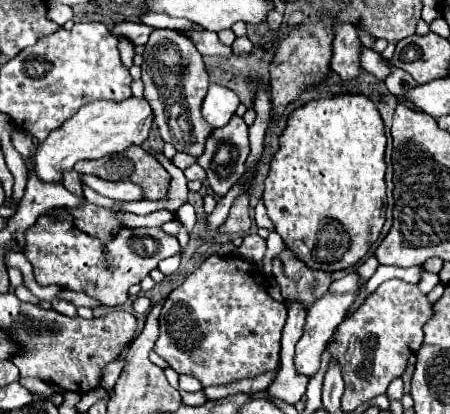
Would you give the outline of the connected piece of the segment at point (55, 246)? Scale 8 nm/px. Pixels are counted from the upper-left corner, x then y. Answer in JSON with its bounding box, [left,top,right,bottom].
[24,207,181,307]

